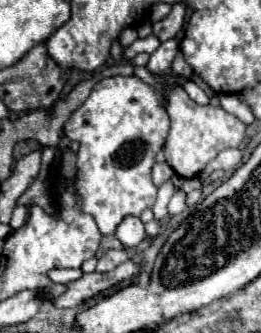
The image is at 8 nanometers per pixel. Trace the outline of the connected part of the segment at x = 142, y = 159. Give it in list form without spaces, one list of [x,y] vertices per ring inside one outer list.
[[[113,76],[99,80],[89,98],[81,108],[77,108],[71,118],[67,120],[63,132],[69,140],[79,142],[79,154],[77,154],[77,190],[79,190],[79,204],[83,212],[91,214],[101,230],[101,234],[111,236],[115,234],[115,228],[119,222],[133,214],[141,216],[145,208],[151,208],[157,196],[157,188],[151,182],[151,168],[155,164],[157,152],[163,148],[163,142],[167,138],[170,129],[170,120],[165,110],[165,100],[157,90],[143,82],[137,76]]]

